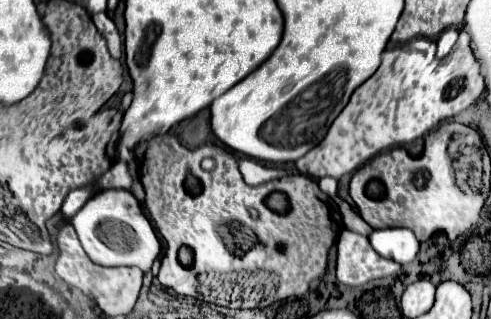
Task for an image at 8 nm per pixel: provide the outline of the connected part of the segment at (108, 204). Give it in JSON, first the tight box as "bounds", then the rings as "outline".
{"bounds":[70,189,160,273],"outline":[[[106,189],[96,193],[70,221],[88,257],[102,267],[140,267],[144,273],[160,253],[160,241],[136,197],[126,189]]]}

